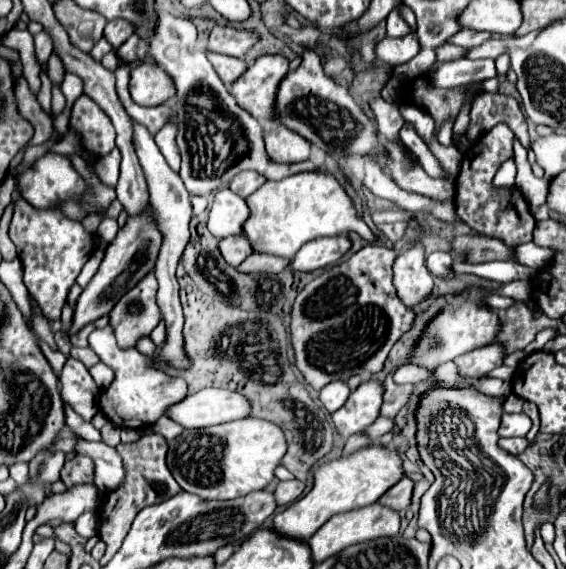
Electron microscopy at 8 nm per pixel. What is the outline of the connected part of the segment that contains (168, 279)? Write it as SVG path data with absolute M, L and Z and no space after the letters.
M132 120L132 144L136 148L136 156L140 160L140 166L144 170L144 176L146 176L146 182L148 182L148 190L150 190L150 204L152 204L152 210L154 210L154 216L156 216L156 222L158 222L158 228L160 228L160 234L162 234L162 246L160 246L160 256L156 260L156 268L154 268L154 274L156 274L156 280L160 284L160 290L158 290L158 306L162 310L162 318L166 320L166 344L164 344L164 350L160 354L160 360L154 362L154 368L160 368L162 364L168 364L172 368L186 368L188 366L188 360L184 356L184 350L182 350L182 324L184 324L184 316L182 316L182 306L180 306L180 298L178 298L178 282L176 282L176 266L182 258L182 252L188 244L188 236L190 236L190 216L192 216L192 204L190 204L190 194L188 190L184 188L180 176L176 172L170 170L170 166L166 164L164 156L160 154L156 142L154 142L154 136L142 126L142 124L136 124Z

